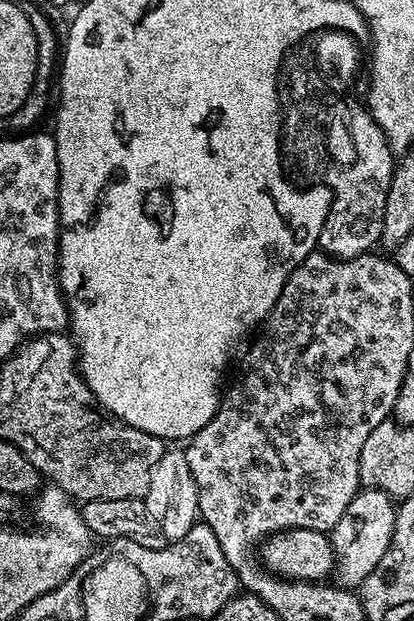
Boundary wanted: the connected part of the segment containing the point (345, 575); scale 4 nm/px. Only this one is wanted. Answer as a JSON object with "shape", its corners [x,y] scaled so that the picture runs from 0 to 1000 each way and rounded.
{"shape":[[[872,786],[855,804],[845,804],[845,816],[816,836],[816,842],[797,853],[812,913],[807,918],[809,940],[824,948],[867,950],[879,934],[913,913],[923,894],[942,881],[942,868],[952,862],[952,842],[961,813],[930,787]]]}

